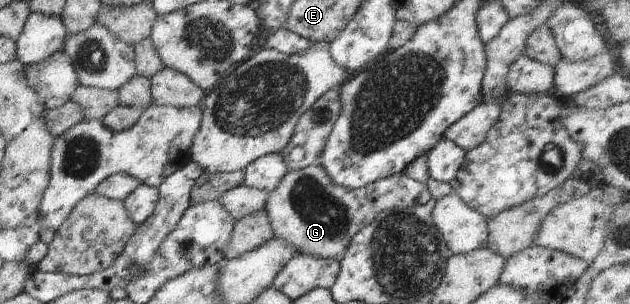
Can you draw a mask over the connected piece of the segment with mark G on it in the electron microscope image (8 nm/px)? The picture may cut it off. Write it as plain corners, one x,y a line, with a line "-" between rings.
318,164
297,171
288,171
281,178
280,184
269,193
264,210
275,236
283,238
288,244
291,244
296,253
340,261
340,257
346,252
352,237
364,226
370,224
378,213
400,207
416,207
419,204
426,204
432,197
426,183
415,181
403,172
373,182
364,188
350,190
332,182
326,171

